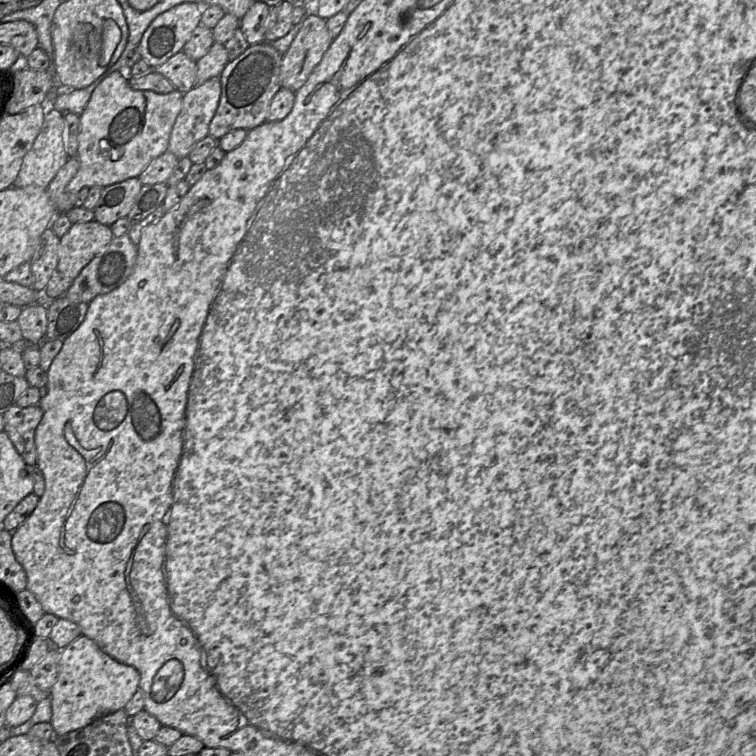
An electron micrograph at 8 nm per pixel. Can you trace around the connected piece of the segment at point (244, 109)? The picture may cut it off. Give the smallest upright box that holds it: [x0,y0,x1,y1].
[209,42,283,140]

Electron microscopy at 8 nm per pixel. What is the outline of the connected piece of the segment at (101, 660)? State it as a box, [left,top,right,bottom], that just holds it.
[49,635,140,736]

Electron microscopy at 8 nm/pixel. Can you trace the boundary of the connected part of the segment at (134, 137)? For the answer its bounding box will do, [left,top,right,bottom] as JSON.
[57,71,183,214]

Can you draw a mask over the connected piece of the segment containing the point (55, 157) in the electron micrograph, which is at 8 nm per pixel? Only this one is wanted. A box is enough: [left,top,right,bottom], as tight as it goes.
[15,108,69,188]

